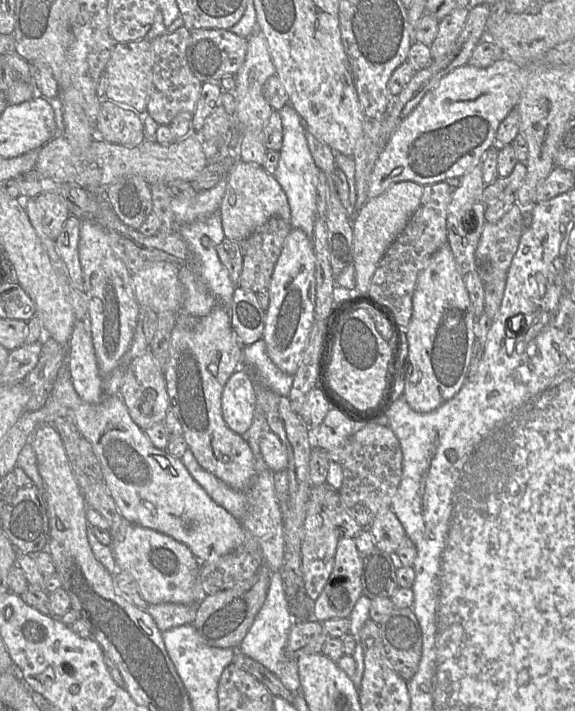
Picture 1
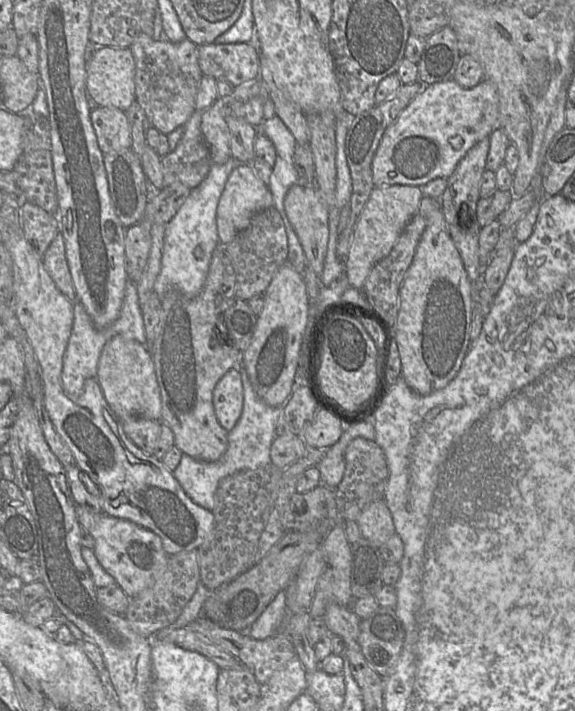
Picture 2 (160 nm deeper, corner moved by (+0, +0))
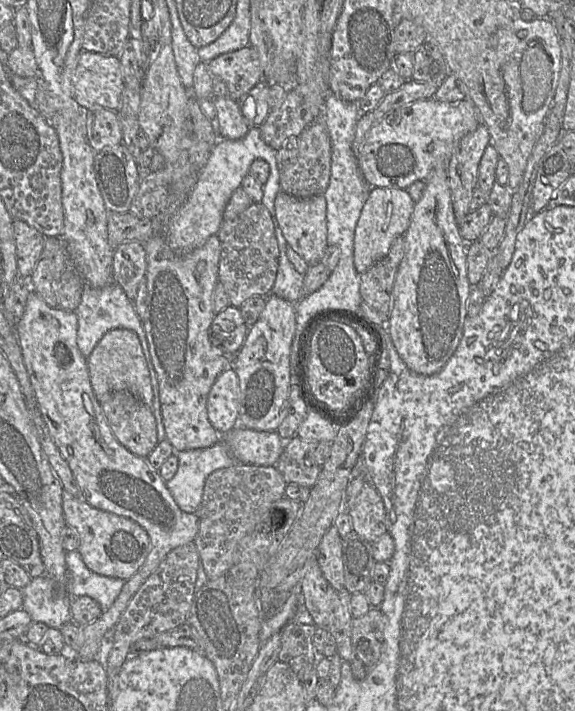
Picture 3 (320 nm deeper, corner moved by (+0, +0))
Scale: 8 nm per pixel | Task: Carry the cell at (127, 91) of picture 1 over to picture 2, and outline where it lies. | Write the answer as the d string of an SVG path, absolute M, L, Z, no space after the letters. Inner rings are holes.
M91 46L87 60L86 89L96 106L109 106L126 111L136 100L134 76L135 62L129 48Z

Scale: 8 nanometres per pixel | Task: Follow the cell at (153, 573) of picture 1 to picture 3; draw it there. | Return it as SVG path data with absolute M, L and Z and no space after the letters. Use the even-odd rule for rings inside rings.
M65 490L62 494L62 510L66 526L75 529L80 537L77 551L89 570L127 581L143 565L150 550L150 539L135 521L97 509L86 501L74 498Z

